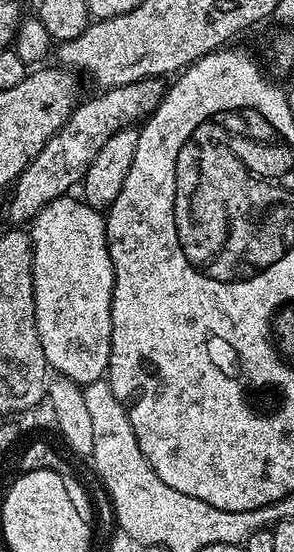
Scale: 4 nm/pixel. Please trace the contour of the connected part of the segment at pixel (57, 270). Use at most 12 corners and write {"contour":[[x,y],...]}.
{"contour":[[75,196],[29,223],[37,336],[78,386],[107,373],[113,260]]}

